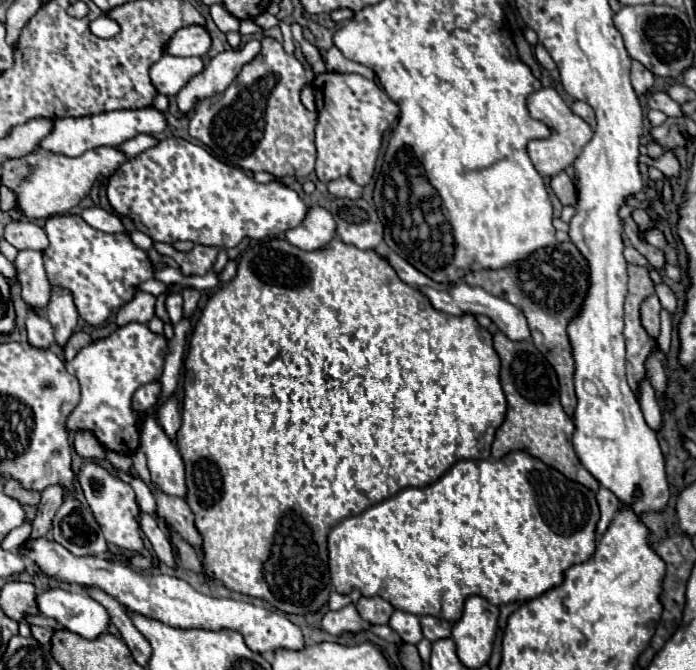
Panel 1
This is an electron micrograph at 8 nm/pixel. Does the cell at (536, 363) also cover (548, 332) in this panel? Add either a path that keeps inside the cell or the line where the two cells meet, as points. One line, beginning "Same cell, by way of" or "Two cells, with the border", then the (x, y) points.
Two cells, with the border (531, 340), (539, 349), (539, 352), (547, 358), (548, 363), (555, 369), (560, 386), (561, 404), (567, 416), (574, 419)

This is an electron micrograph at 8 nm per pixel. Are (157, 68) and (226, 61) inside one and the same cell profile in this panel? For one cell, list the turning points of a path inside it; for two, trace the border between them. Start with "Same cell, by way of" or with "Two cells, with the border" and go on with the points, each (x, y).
Two cells, with the border (176, 97), (181, 88), (186, 87), (196, 75), (199, 75), (199, 72), (204, 70), (205, 62)

